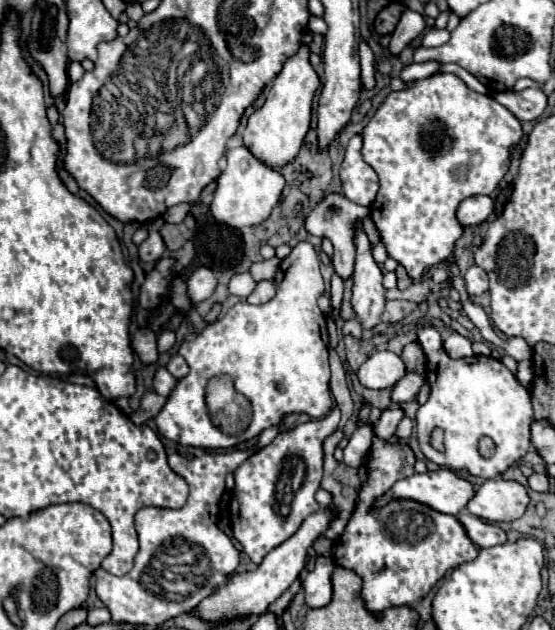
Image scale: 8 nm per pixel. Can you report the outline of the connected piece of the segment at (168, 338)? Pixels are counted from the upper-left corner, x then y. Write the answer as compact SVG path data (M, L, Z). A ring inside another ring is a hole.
M163 331L163 333L159 335L159 339L157 339L157 351L159 351L159 353L165 353L165 351L169 351L173 345L175 345L175 333L173 333L173 331Z

